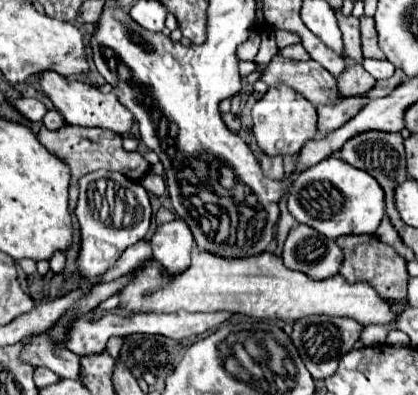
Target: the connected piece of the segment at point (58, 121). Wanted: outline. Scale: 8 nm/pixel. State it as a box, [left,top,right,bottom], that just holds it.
[43,111,63,131]

